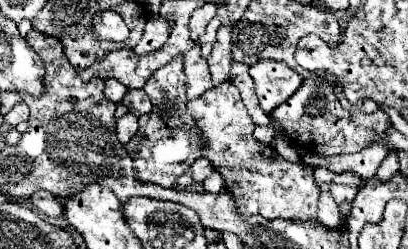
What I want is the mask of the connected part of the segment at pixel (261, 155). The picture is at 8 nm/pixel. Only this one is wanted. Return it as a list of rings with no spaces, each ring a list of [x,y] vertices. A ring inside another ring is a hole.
[[[232,82],[208,90],[196,100],[188,102],[188,112],[194,116],[198,136],[202,136],[202,156],[224,176],[226,190],[234,196],[238,210],[244,216],[262,215],[264,218],[286,220],[318,220],[319,187],[313,178],[313,169],[304,164],[284,160],[276,150],[254,140],[252,122],[240,92]]]

